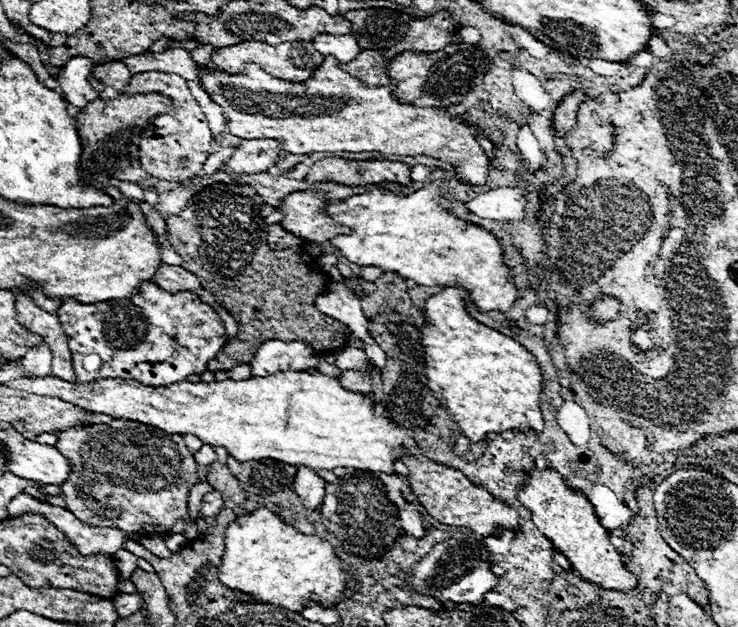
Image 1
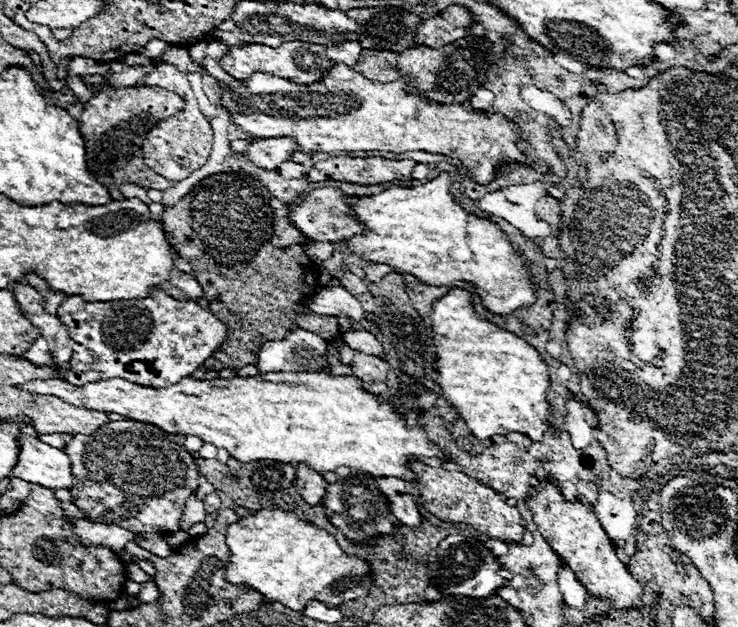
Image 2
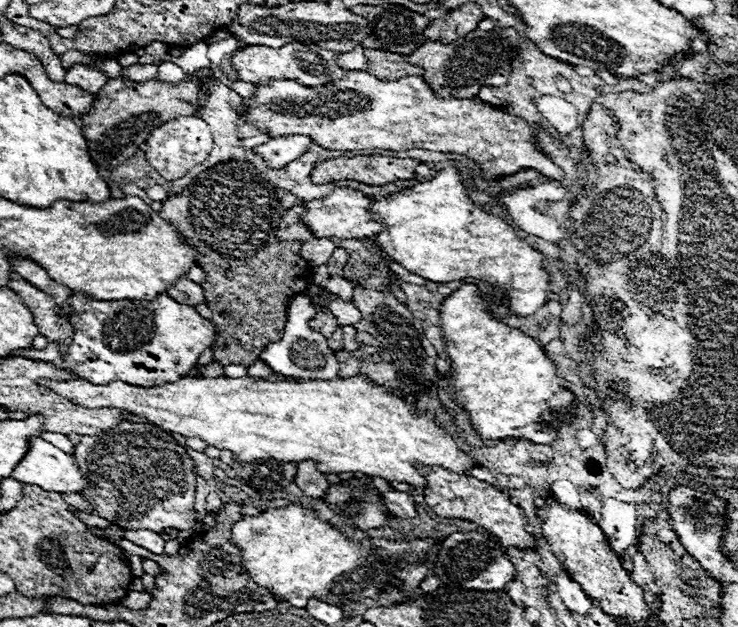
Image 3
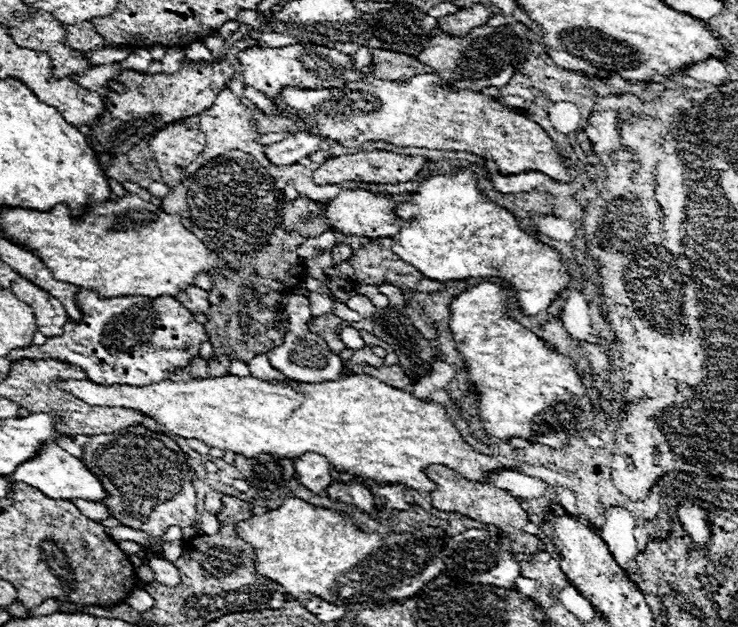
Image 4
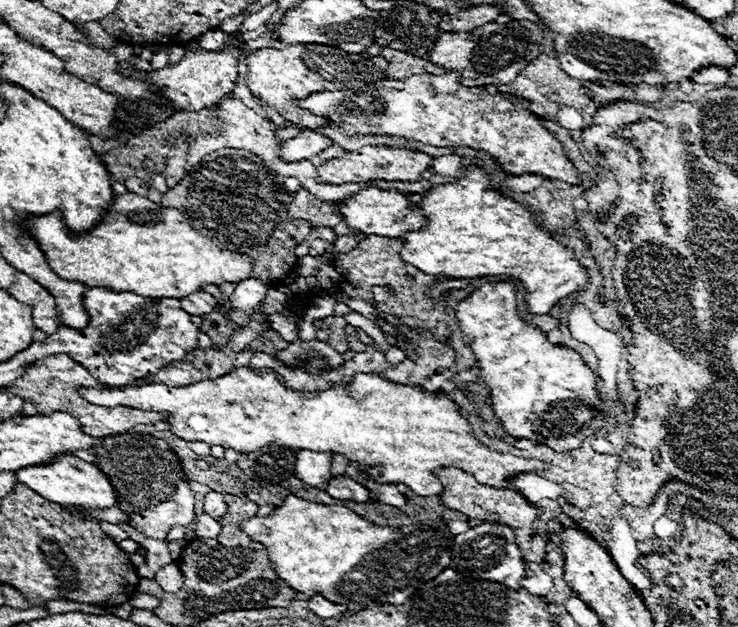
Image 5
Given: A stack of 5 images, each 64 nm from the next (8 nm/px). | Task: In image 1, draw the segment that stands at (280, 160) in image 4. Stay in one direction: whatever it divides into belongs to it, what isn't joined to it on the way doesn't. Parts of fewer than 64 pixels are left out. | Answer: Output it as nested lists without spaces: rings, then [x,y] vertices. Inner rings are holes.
[[[242,140],[234,156],[224,162],[224,168],[228,168],[230,172],[264,172],[276,166],[280,156],[282,156],[282,150],[278,150],[278,142]]]

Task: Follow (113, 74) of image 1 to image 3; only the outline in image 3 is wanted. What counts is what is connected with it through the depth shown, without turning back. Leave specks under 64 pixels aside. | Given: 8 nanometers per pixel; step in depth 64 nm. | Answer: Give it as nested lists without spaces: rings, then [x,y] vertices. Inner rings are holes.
[[[146,64],[146,66],[126,66],[122,70],[122,76],[128,76],[130,80],[150,80],[158,74],[158,66],[156,64]]]

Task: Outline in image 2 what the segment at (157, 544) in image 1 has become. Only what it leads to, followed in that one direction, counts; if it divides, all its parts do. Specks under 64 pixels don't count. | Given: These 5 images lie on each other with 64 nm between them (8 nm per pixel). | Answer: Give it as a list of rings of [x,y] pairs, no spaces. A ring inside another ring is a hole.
[[[136,534],[134,542],[138,546],[142,546],[144,550],[148,550],[148,552],[152,552],[156,556],[162,556],[162,558],[166,558],[166,556],[172,554],[170,546],[166,544],[164,536],[160,536],[160,534]]]

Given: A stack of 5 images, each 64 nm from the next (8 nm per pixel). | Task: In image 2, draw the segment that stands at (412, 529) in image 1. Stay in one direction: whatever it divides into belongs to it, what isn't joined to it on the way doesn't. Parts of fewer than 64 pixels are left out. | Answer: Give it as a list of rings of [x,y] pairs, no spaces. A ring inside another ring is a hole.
[[[398,494],[398,496],[390,496],[390,510],[392,514],[406,526],[416,528],[420,524],[420,512],[418,512],[418,504],[410,494]]]

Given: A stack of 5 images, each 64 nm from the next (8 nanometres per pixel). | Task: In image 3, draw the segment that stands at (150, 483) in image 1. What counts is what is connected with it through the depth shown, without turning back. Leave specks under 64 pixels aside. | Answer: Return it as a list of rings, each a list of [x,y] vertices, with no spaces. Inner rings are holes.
[[[122,422],[114,430],[96,434],[96,436],[82,436],[76,444],[74,458],[80,470],[96,484],[96,490],[88,490],[82,496],[96,508],[98,516],[108,518],[120,528],[126,530],[152,530],[162,534],[166,528],[188,530],[194,528],[194,492],[196,492],[196,472],[194,462],[186,454],[184,446],[180,446],[170,434],[158,430],[154,424],[136,424],[136,422]]]

